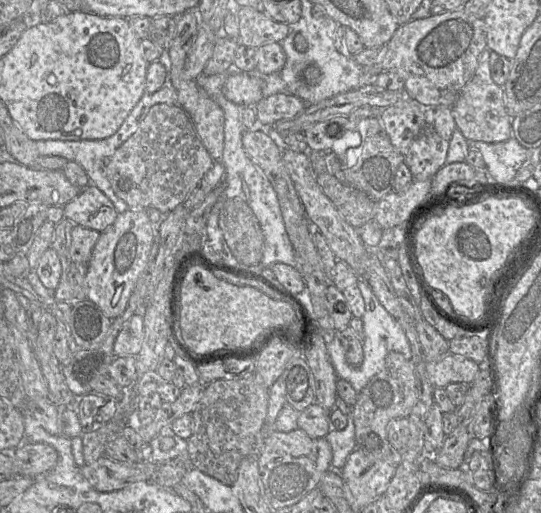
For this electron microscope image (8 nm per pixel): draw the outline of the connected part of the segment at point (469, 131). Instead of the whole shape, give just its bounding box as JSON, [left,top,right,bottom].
[452,48,513,143]

